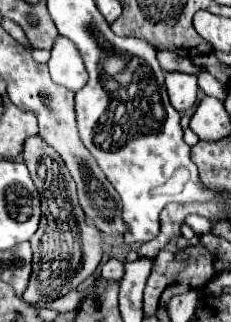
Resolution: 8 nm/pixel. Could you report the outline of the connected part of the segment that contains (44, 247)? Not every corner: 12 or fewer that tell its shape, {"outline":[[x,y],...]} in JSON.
{"outline":[[38,136],[22,160],[42,200],[22,298],[76,290],[104,248],[62,158]]}

